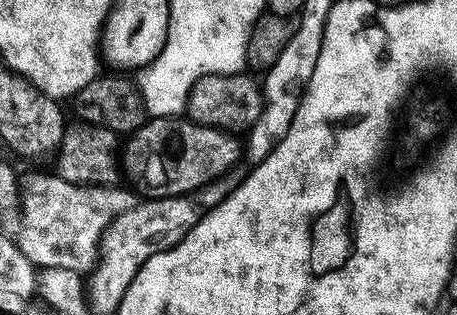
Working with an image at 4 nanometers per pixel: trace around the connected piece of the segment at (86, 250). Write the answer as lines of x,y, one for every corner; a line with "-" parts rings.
57,173
31,175
21,183
23,221
19,225
19,252
36,268
57,267
87,273
97,262
99,241
111,224
111,190
107,185
70,183

